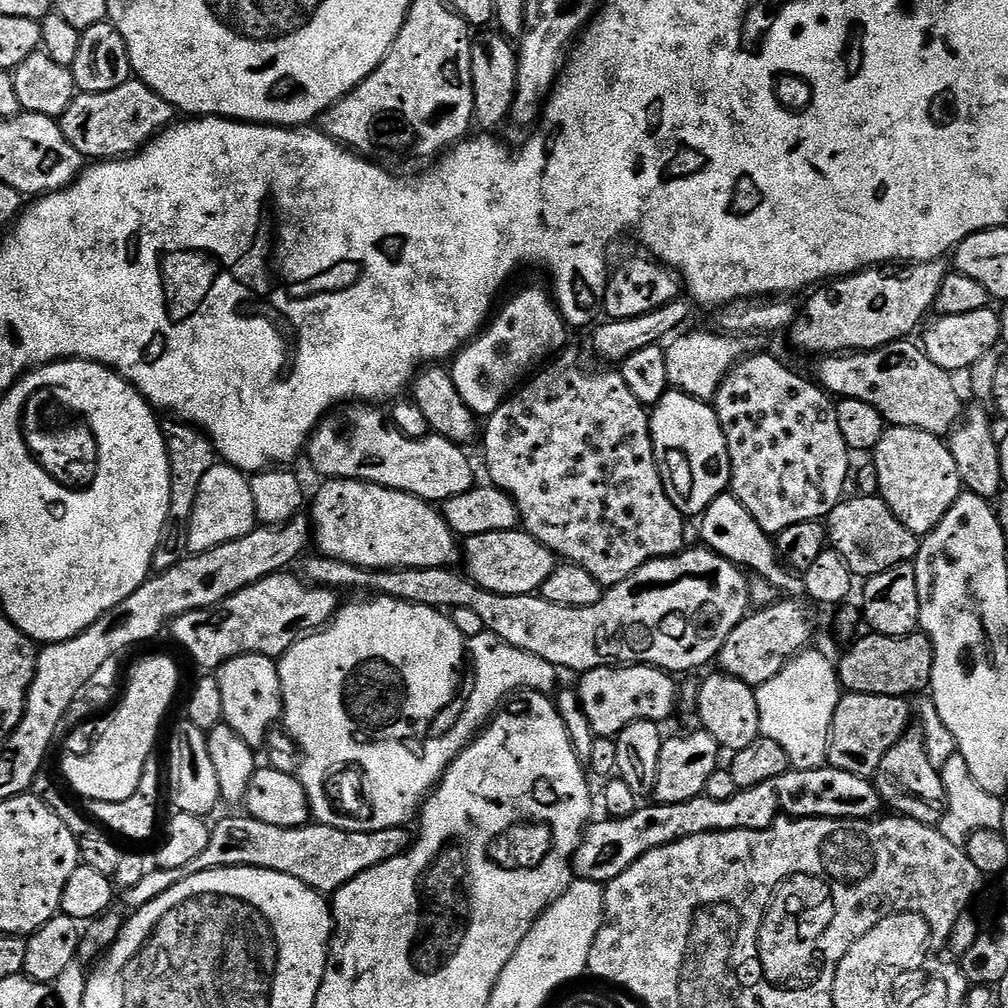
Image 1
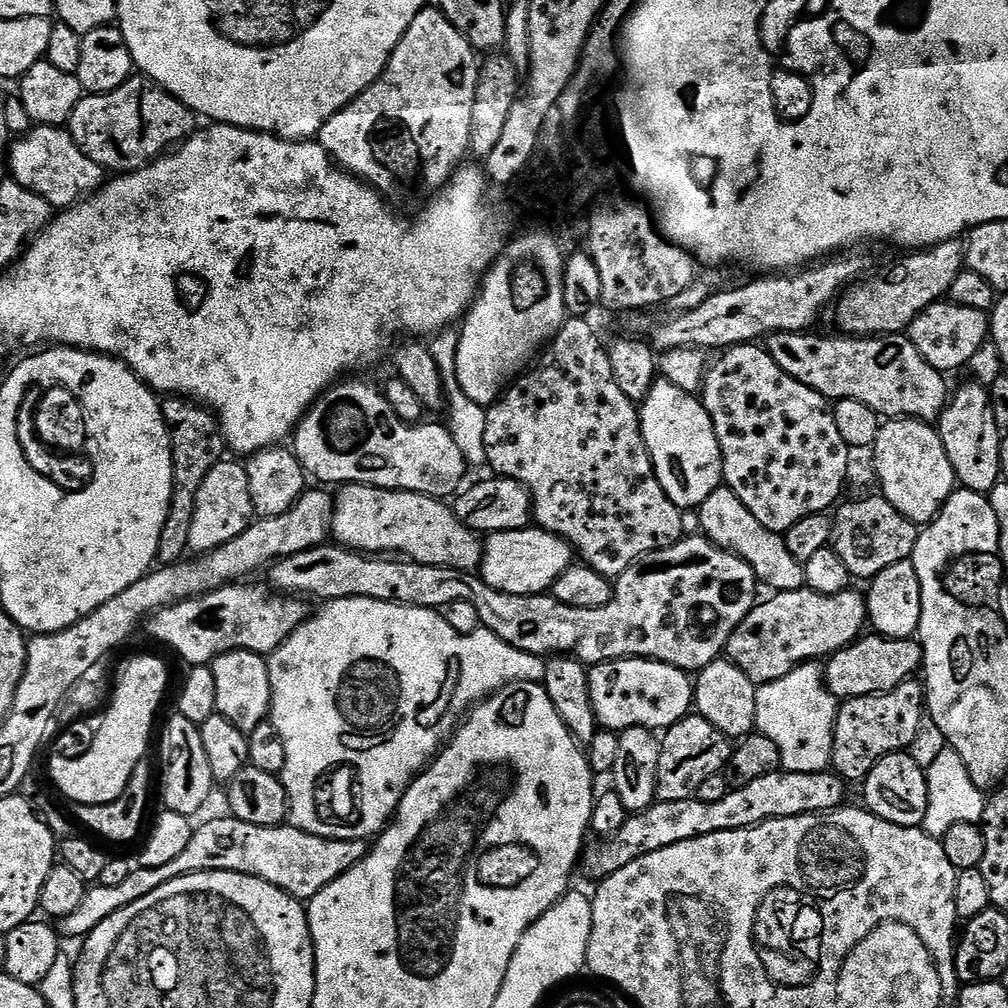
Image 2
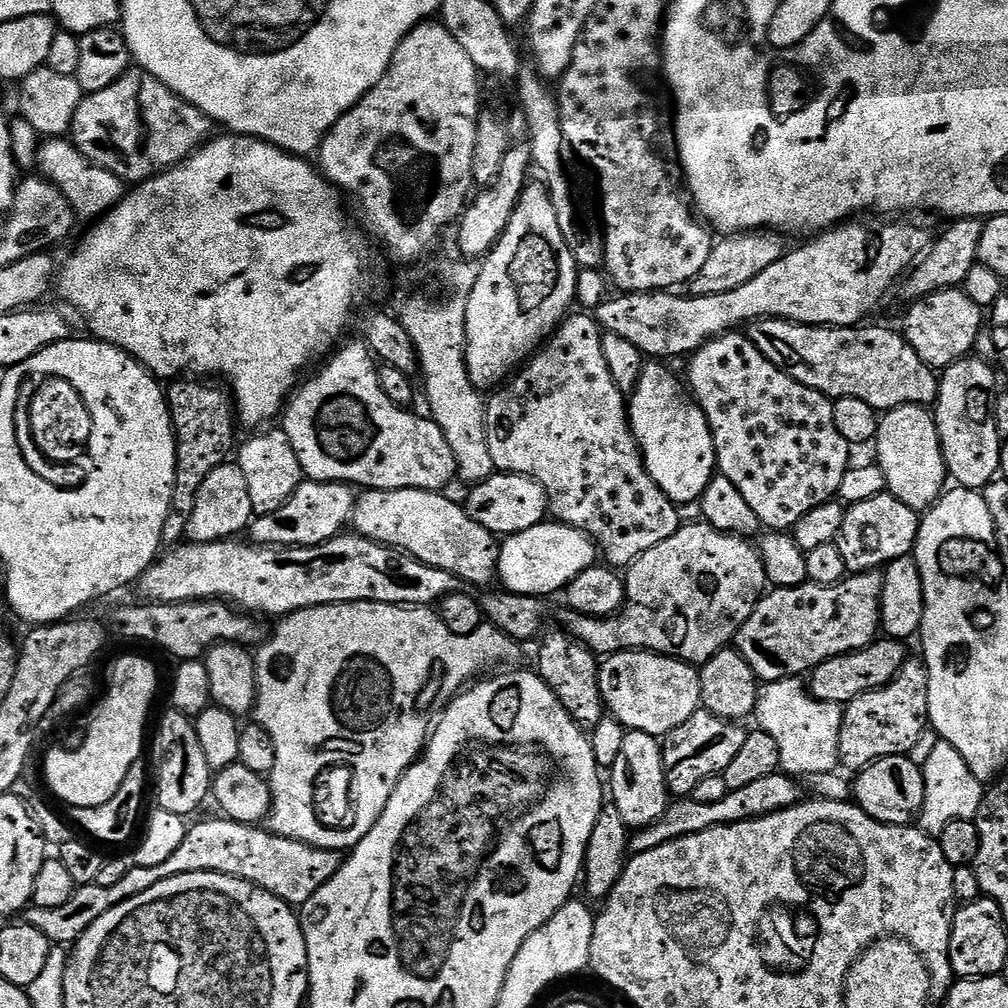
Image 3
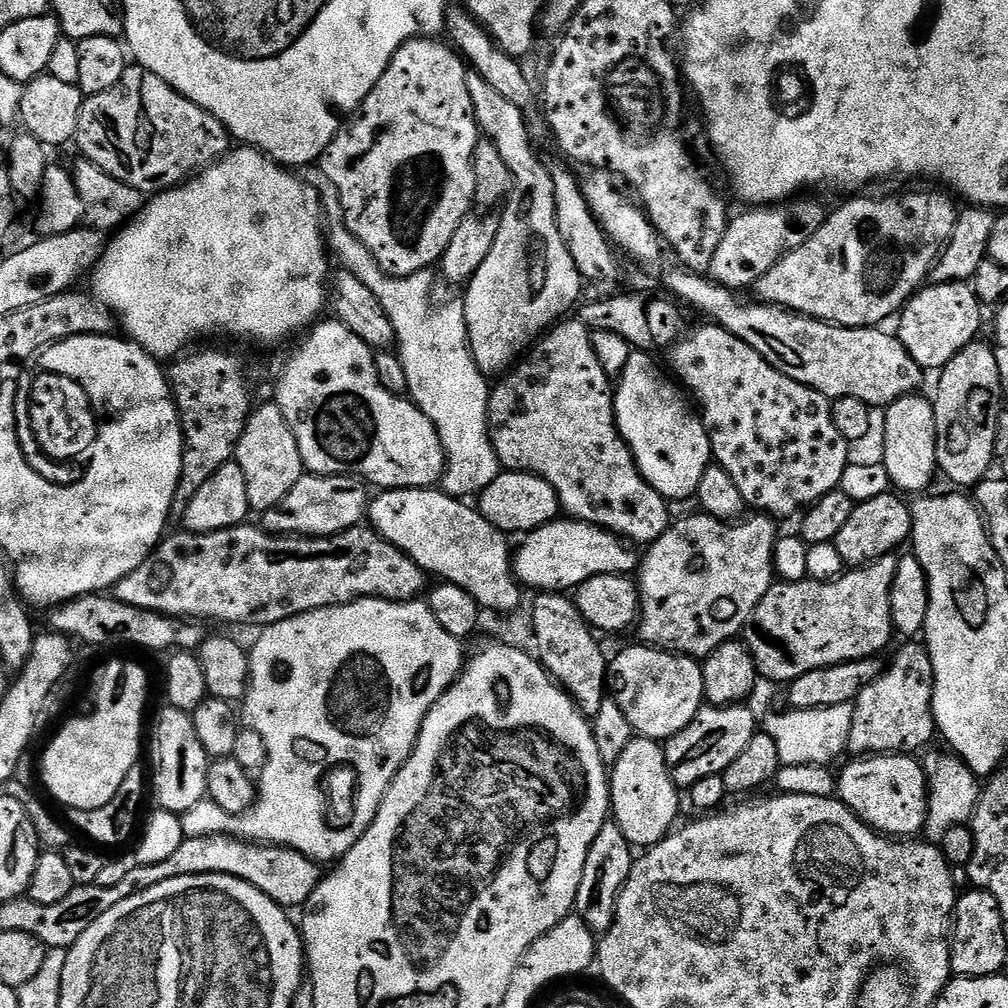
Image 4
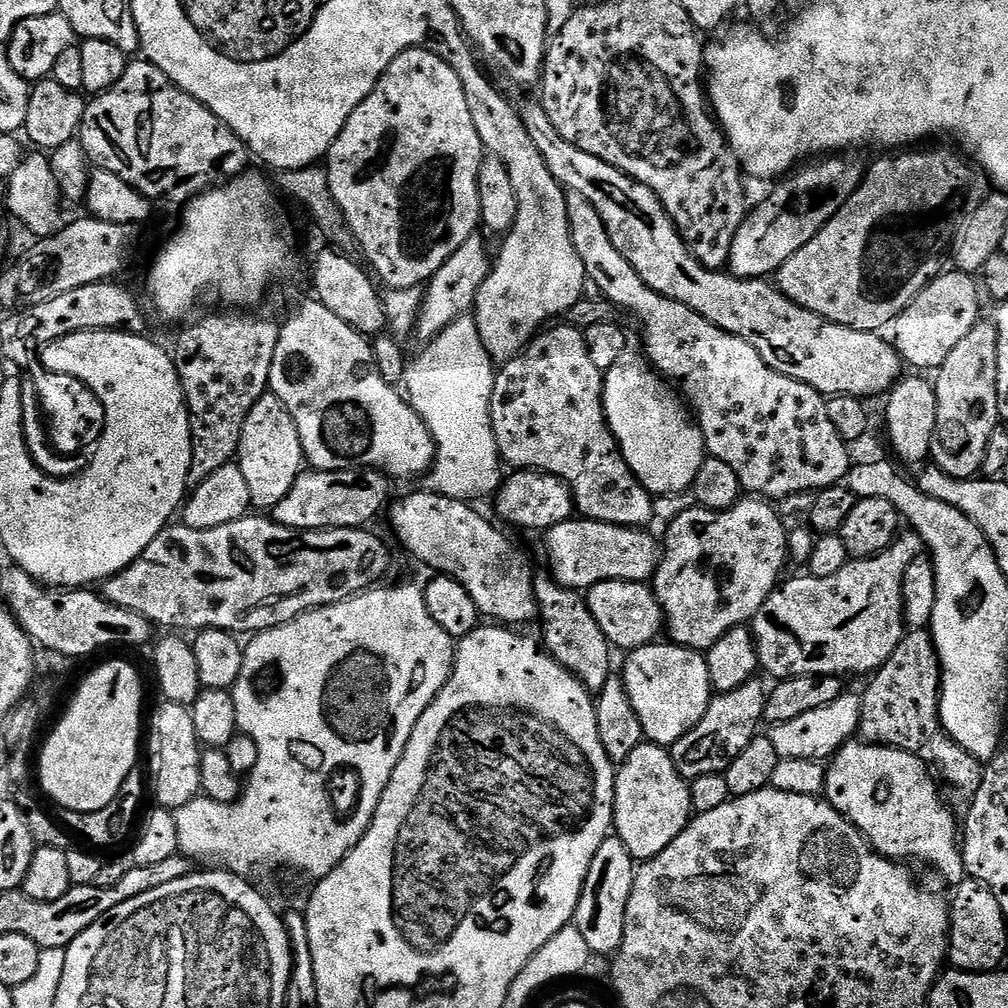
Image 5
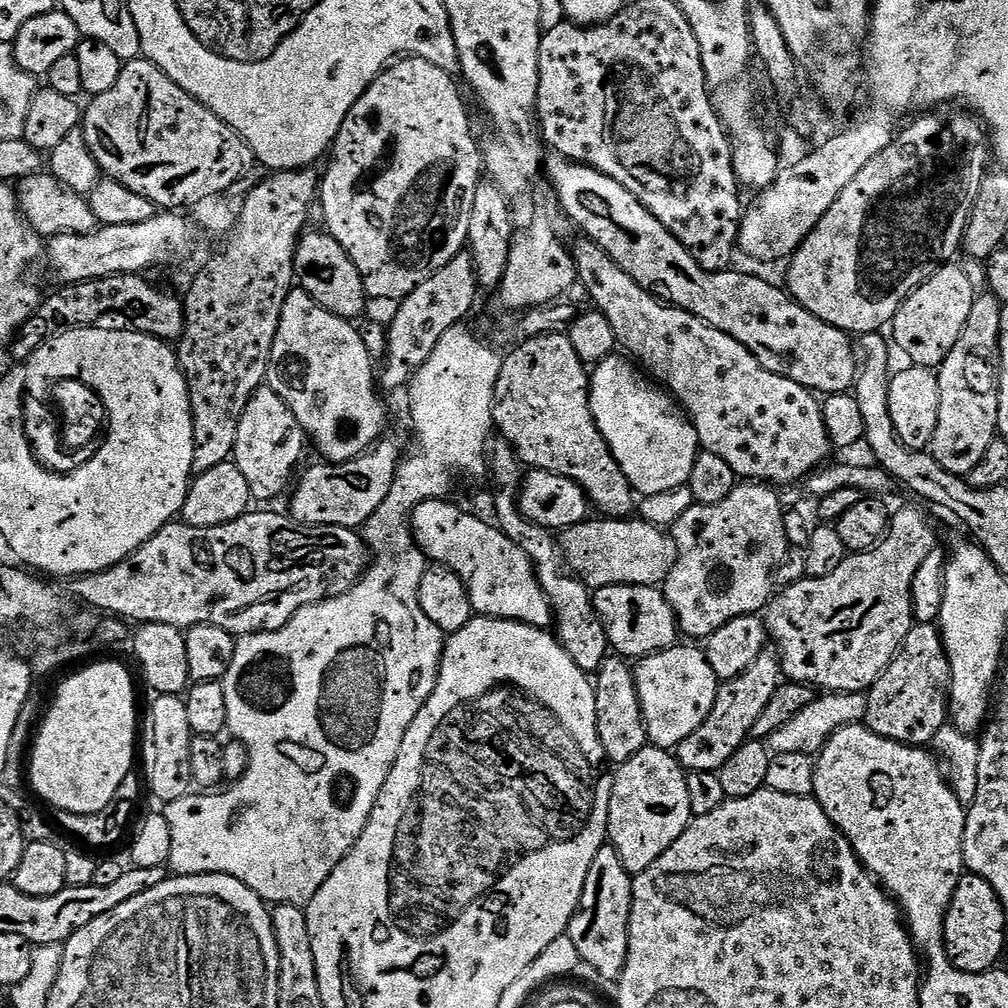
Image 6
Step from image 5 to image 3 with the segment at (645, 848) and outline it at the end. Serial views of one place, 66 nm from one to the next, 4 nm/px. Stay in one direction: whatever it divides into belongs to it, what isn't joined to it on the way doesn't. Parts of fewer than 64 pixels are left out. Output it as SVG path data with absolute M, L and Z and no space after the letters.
M625 731L622 742L622 754L610 770L610 800L622 814L629 829L639 830L650 826L667 810L670 803L668 783L664 780L664 754L662 744L657 737L641 732Z

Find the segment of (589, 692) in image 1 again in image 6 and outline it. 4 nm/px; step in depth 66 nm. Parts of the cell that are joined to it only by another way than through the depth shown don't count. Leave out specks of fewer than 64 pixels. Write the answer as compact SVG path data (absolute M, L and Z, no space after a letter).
M667 648L643 657L635 665L636 689L644 725L648 731L648 742L654 748L675 750L714 710L716 691L721 686L714 670L710 670L708 653L700 648Z

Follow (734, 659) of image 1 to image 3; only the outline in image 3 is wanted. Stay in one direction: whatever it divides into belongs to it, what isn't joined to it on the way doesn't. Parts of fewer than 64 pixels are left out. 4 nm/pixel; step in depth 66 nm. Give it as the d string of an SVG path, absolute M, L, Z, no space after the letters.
M875 571L849 575L830 588L811 582L799 584L797 588L773 587L760 597L750 618L746 618L743 626L736 631L734 647L742 654L742 658L746 658L746 662L750 662L750 670L754 670L757 681L803 677L822 662L847 652L857 652L877 639L881 631L880 595L883 581L883 575Z

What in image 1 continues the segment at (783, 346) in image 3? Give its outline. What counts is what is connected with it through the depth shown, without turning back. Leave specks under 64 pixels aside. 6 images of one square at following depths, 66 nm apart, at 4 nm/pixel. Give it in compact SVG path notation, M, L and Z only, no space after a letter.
M911 339L895 340L881 348L875 348L869 352L853 350L847 354L828 354L819 361L816 368L815 379L825 392L836 398L849 400L858 398L874 406L878 414L882 414L885 425L893 428L913 428L914 430L926 430L926 434L944 438L956 427L962 416L960 408L960 392L956 389L953 373L942 370L942 366L934 366L930 358L924 353L919 343L911 344Z

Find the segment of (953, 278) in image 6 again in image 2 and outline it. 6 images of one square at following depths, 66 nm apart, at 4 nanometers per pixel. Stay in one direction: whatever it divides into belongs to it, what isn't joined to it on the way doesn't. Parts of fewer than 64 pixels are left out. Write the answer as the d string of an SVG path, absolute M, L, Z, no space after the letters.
M937 302L922 310L918 318L914 318L906 335L914 342L918 354L922 354L926 362L930 362L930 366L934 366L942 373L951 374L955 368L967 369L978 348L989 339L990 316L983 308Z

